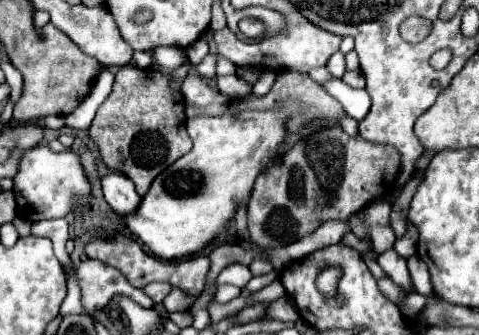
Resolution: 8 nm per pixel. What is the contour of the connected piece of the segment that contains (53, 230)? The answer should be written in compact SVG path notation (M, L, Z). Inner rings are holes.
M57 218L57 220L47 220L47 222L33 222L33 228L31 228L31 234L35 236L47 236L53 246L55 246L55 256L57 260L67 266L71 260L69 260L69 254L65 252L65 242L67 242L67 220L65 218Z

